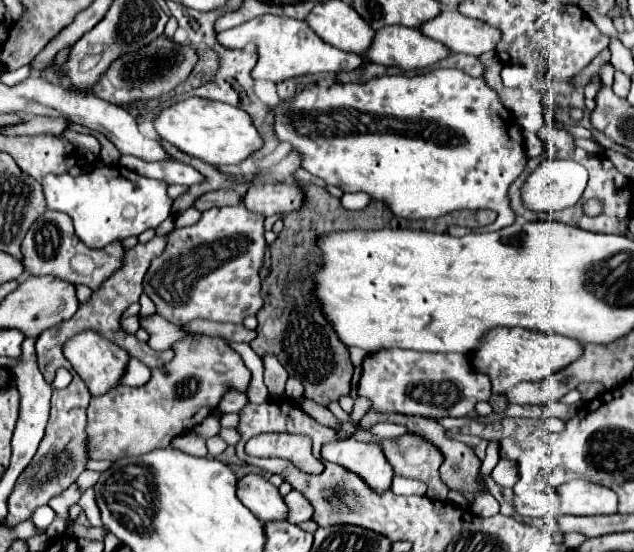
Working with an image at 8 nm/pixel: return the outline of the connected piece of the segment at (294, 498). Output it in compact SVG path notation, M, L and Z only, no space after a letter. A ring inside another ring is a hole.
M291 490L285 496L285 502L289 504L289 522L299 524L313 516L313 504L309 502L309 498L299 494L299 490Z

